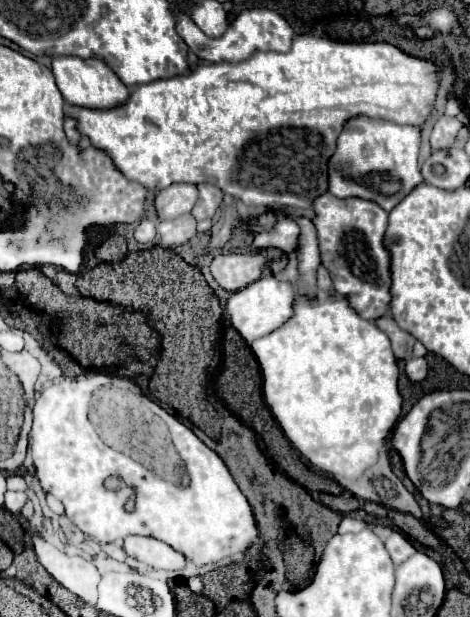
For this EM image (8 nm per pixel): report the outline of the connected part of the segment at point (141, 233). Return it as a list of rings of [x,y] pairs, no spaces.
[[[149,219],[141,221],[141,223],[137,225],[137,229],[135,229],[135,241],[147,245],[147,243],[151,243],[153,239],[155,239],[155,223],[149,221]]]

